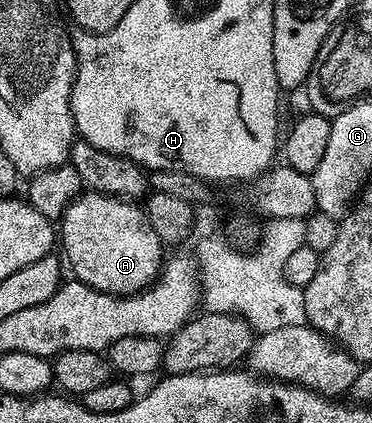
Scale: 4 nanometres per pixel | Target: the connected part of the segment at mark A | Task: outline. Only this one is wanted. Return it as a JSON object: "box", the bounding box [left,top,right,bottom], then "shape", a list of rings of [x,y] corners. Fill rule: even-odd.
{"box":[62,190,165,295],"shape":[[[88,190],[63,210],[62,223],[62,254],[78,282],[110,295],[134,295],[158,279],[165,262],[165,244],[153,233],[147,212],[138,202]]]}

